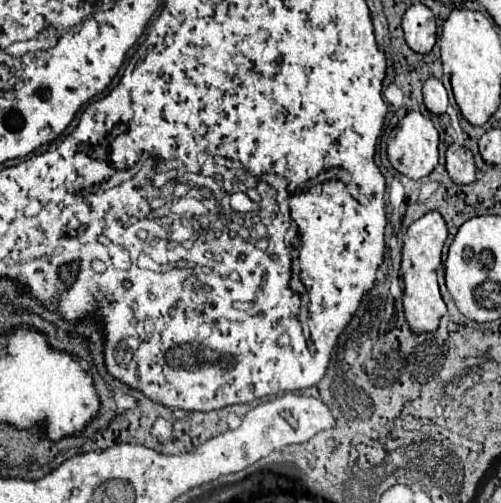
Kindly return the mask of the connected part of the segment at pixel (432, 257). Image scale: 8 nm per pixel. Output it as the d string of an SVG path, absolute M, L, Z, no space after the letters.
M432 210L418 218L404 234L402 244L402 278L404 278L404 312L414 332L432 332L438 328L440 318L446 312L446 304L440 296L436 272L440 268L442 246L448 238L448 228L440 212Z

